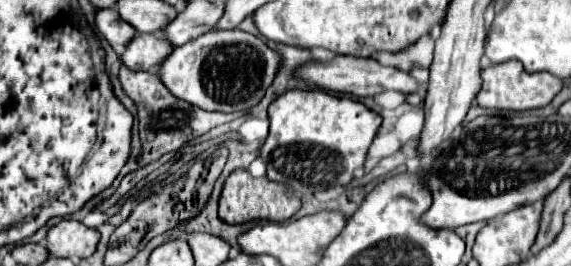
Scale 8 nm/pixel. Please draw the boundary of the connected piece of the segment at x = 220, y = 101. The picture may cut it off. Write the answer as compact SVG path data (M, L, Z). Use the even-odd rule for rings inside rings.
M241 29L209 31L195 41L175 47L175 51L161 63L159 75L175 97L205 111L231 113L247 111L263 99L281 67L281 61L279 53L269 49L263 39L251 33Z

